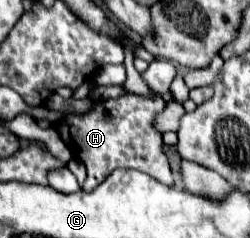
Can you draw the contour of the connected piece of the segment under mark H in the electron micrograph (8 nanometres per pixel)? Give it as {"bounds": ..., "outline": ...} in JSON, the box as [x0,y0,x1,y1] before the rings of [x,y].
{"bounds":[58,94,172,190],"outline":[[[126,94],[116,100],[96,102],[94,108],[84,116],[68,116],[60,122],[58,132],[66,140],[70,152],[84,162],[88,170],[88,178],[84,182],[84,190],[94,190],[106,176],[116,168],[134,168],[162,184],[172,186],[172,172],[168,166],[168,158],[162,152],[162,134],[152,126],[158,112],[164,108],[164,98],[160,94],[148,98],[138,94]]]}

